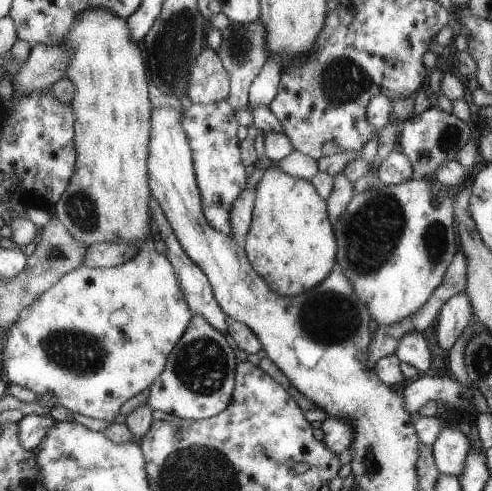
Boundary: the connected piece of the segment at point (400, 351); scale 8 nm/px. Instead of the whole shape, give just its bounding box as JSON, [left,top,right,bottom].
[395,331,431,372]

